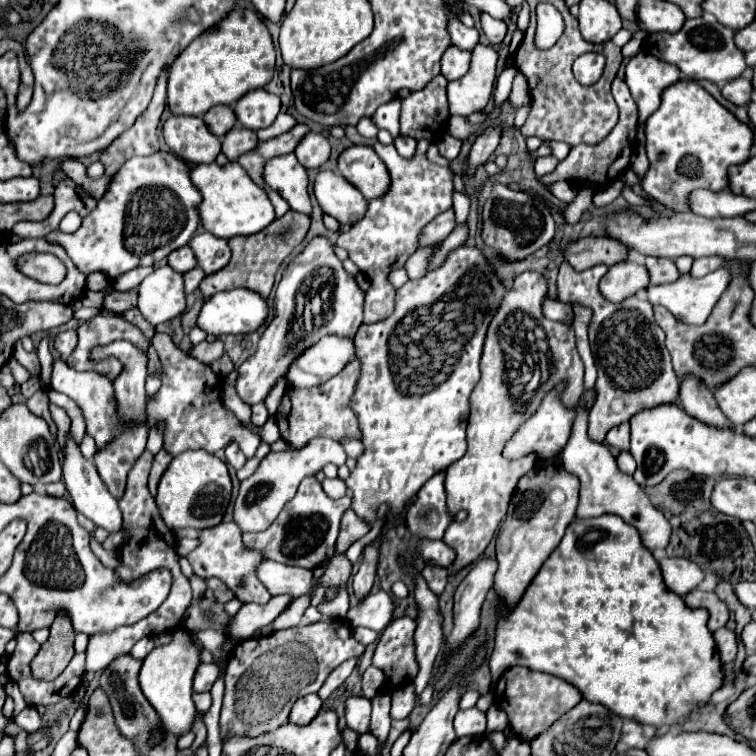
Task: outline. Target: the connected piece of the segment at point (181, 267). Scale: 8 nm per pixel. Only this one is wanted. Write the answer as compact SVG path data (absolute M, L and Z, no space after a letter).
M190 246L178 248L176 252L172 252L172 254L168 256L168 266L172 266L172 268L174 268L176 272L180 272L180 274L196 268L196 264L198 264L198 262L196 262L194 252L192 252Z

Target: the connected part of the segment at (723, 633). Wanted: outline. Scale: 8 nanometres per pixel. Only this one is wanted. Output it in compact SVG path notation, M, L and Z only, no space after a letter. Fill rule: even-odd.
M720 628L714 634L714 640L716 640L716 648L718 648L718 654L720 654L722 666L730 664L736 658L736 650L738 650L736 648L736 634L734 634L734 630Z

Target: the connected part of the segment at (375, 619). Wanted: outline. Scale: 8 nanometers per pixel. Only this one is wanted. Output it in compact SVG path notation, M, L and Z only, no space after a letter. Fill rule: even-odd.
M376 592L370 594L368 598L364 598L360 604L352 606L346 614L346 620L352 628L356 626L364 626L364 628L372 628L376 632L384 630L392 618L392 610L394 604L390 600L390 596L386 592Z

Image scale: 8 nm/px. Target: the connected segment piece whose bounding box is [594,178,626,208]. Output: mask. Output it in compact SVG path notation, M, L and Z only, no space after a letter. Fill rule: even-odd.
M612 180L612 184L608 184L608 186L604 186L602 190L598 190L598 194L594 196L594 204L598 206L598 208L602 208L602 206L608 206L612 200L616 200L620 194L622 194L622 188L624 188L626 184L624 184L624 180Z

